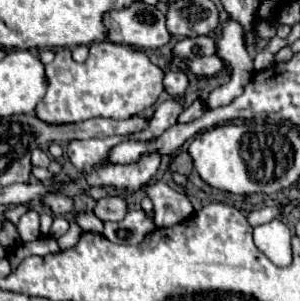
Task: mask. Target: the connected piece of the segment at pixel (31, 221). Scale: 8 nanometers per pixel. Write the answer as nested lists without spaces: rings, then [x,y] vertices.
[[[29,211],[25,213],[19,223],[17,223],[17,229],[19,229],[19,235],[23,241],[35,241],[41,233],[39,233],[39,215],[37,211]]]

